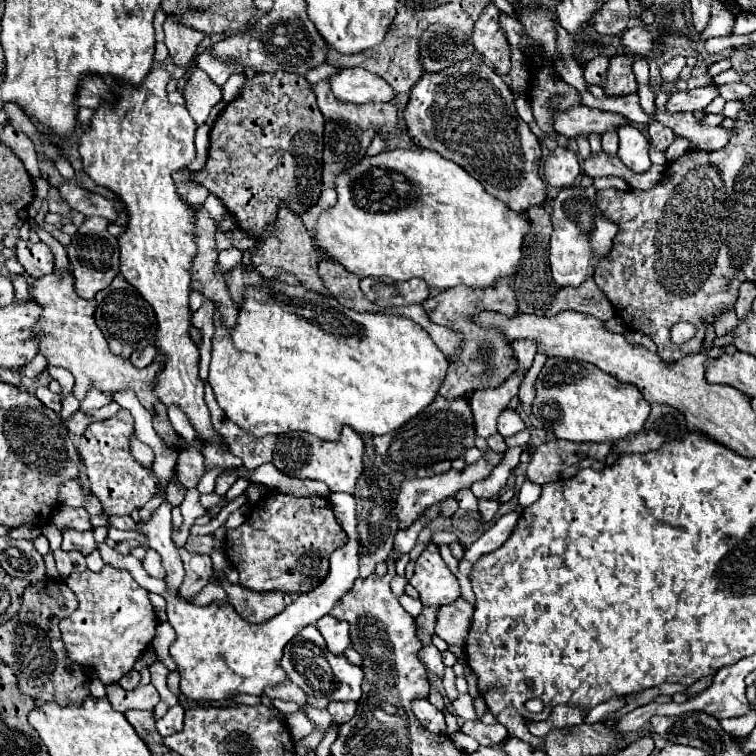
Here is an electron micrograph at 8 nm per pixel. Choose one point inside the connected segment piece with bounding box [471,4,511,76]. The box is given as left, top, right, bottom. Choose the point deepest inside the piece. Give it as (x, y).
(489, 42)

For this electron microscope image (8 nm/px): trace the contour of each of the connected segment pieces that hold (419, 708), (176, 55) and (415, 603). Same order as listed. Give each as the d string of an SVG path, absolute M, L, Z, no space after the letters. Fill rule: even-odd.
M415 698L413 700L413 714L417 716L417 720L435 734L445 734L445 718L443 714L427 700L427 698Z
M169 16L165 22L165 46L169 50L169 58L175 66L187 68L195 56L197 44L203 40L203 34L191 28L185 28L177 22L177 18Z
M401 594L399 596L399 602L405 606L405 610L409 612L409 614L419 614L421 612L421 608L423 608L423 604L419 602L419 600L415 600L415 598L411 598L411 596L407 596L407 594Z

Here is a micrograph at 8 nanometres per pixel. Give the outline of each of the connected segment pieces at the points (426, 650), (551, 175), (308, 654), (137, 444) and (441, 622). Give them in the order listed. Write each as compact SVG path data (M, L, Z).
M433 644L423 646L423 648L419 650L419 660L425 664L425 668L427 668L429 672L433 672L433 674L437 674L437 676L443 676L445 666L443 666L443 660L441 660L441 652L439 652Z
M557 146L547 156L545 166L543 166L543 174L545 174L545 180L553 188L559 188L559 190L569 188L575 182L575 178L581 174L577 154L565 146Z
M315 624L303 628L293 640L289 640L289 646L285 646L283 670L287 672L287 678L295 682L299 688L303 688L307 694L313 694L317 698L329 698L329 700L343 700L343 702L357 702L361 696L361 682L363 672L359 666L353 666L345 660L345 656L335 656L327 650L325 640Z
M135 432L131 434L131 438L129 438L129 440L131 440L131 442L129 442L129 448L131 448L131 454L135 456L135 460L137 460L141 466L149 468L149 466L153 464L153 460L155 460L153 450L151 450L147 444L143 444L143 442L137 438L137 434L135 434Z
M463 598L453 604L441 606L439 616L437 616L435 634L449 644L463 646L469 624L471 624L471 614L473 614L473 604Z

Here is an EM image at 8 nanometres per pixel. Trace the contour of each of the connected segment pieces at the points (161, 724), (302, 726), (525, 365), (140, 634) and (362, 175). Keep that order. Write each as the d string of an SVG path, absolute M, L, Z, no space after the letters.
M181 706L169 708L167 714L161 720L157 720L157 730L161 736L169 736L183 730L183 708Z
M301 710L287 716L287 726L289 726L293 738L303 738L303 736L309 736L313 730L317 730L317 726Z
M513 342L511 344L513 352L515 352L515 360L517 360L517 374L523 374L531 368L531 362L535 358L535 352L537 348L531 344L531 342Z
M105 564L101 572L91 572L91 570L73 572L73 574L69 574L69 578L65 582L79 600L79 608L71 616L63 618L59 624L69 660L73 660L81 666L93 668L105 686L117 684L127 672L133 670L133 666L135 666L137 658L143 654L143 650L147 650L147 646L151 644L151 640L155 636L155 628L159 624L157 614L147 598L147 590L141 588L133 580L129 570L119 570L111 564Z
M397 148L373 158L365 156L357 166L351 166L345 174L337 176L335 190L337 204L327 210L327 214L321 214L315 240L333 262L343 264L359 278L421 278L429 288L449 290L455 286L491 288L499 278L511 278L517 274L525 234L531 230L527 212L513 212L505 202L487 194L483 184L467 170L433 150Z

